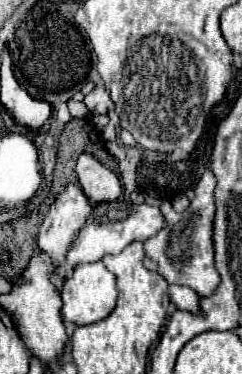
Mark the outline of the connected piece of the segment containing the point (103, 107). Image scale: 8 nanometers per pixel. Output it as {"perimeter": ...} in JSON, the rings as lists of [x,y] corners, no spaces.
{"perimeter":[[[95,87],[89,95],[85,95],[83,103],[87,105],[87,109],[91,113],[103,113],[103,115],[113,107],[113,101],[111,101],[109,91],[105,87]]]}

